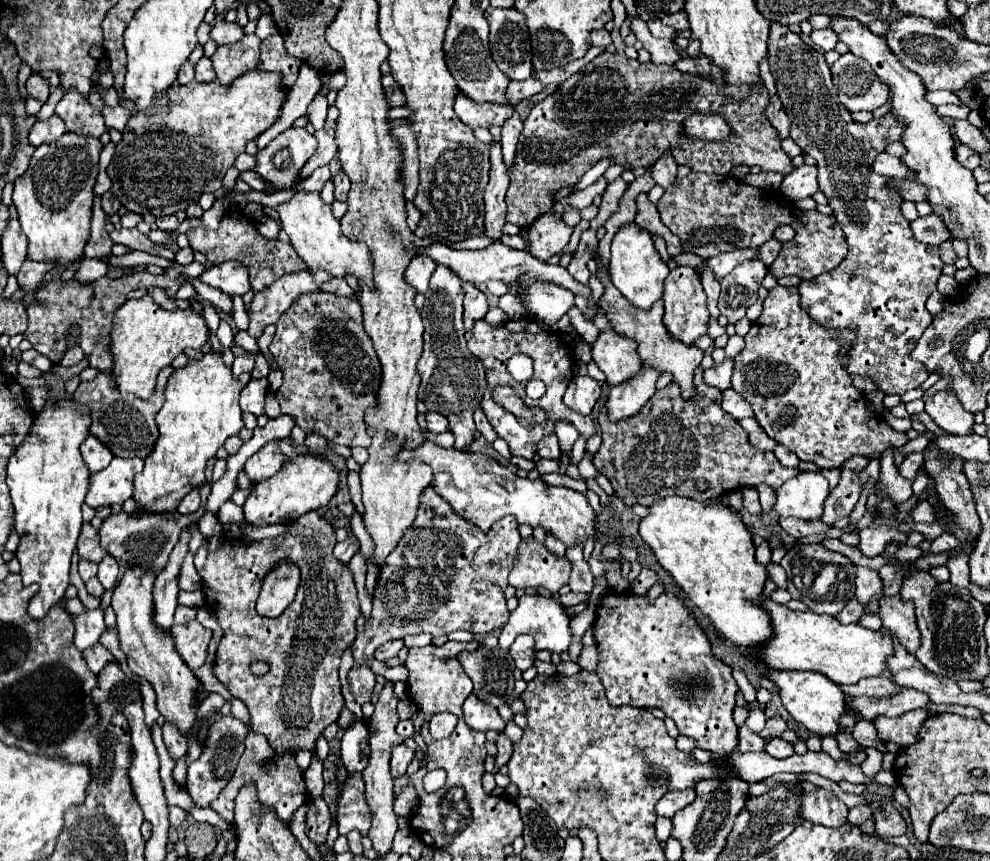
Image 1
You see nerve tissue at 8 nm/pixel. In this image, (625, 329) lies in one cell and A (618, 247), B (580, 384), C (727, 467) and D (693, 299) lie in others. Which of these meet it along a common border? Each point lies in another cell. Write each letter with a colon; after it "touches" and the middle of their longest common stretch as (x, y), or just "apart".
A: touches (626, 298)
B: apart
C: touches (694, 386)
D: touches (668, 330)

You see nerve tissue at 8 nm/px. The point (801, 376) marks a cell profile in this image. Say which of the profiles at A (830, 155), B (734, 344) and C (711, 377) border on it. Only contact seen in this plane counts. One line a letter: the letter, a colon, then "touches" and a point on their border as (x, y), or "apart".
A: touches (826, 325)
B: touches (742, 349)
C: touches (731, 373)

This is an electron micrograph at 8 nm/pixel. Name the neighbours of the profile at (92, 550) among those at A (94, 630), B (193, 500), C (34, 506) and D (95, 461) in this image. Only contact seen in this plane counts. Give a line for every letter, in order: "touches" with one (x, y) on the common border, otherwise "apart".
A: apart
B: apart
C: touches (78, 537)
D: apart

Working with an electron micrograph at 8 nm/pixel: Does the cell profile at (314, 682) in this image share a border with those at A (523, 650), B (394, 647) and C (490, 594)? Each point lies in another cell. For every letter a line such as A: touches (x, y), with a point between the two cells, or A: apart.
A: apart
B: apart
C: touches (354, 640)

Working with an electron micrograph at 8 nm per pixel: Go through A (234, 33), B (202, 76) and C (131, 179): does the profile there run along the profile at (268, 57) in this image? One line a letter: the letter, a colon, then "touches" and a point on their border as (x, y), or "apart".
A: apart
B: apart
C: touches (280, 77)

